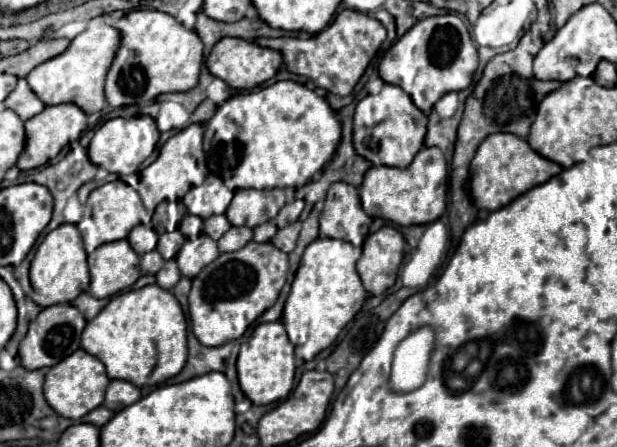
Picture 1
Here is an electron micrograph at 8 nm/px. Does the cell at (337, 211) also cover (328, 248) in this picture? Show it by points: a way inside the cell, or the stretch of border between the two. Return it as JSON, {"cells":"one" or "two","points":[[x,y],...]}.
{"cells":"two","points":[[319,236],[332,239],[341,239],[342,241],[348,241],[348,243],[352,243],[352,245],[355,245],[357,248],[361,249]]}

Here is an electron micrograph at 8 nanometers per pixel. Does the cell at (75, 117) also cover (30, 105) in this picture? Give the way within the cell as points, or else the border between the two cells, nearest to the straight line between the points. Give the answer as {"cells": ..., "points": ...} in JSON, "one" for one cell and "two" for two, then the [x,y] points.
{"cells":"two","points":[[25,122],[28,119],[34,117],[34,115],[38,115],[38,113],[41,113],[47,106]]}

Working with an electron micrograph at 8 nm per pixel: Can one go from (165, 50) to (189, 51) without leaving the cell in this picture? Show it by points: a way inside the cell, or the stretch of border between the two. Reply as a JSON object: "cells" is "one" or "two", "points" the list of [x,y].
{"cells":"one","points":[[180,57]]}

